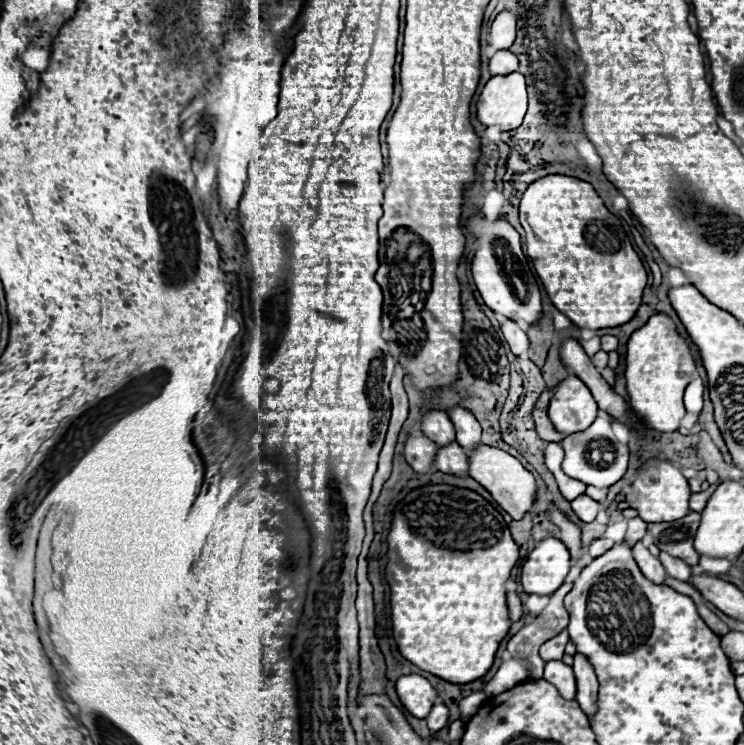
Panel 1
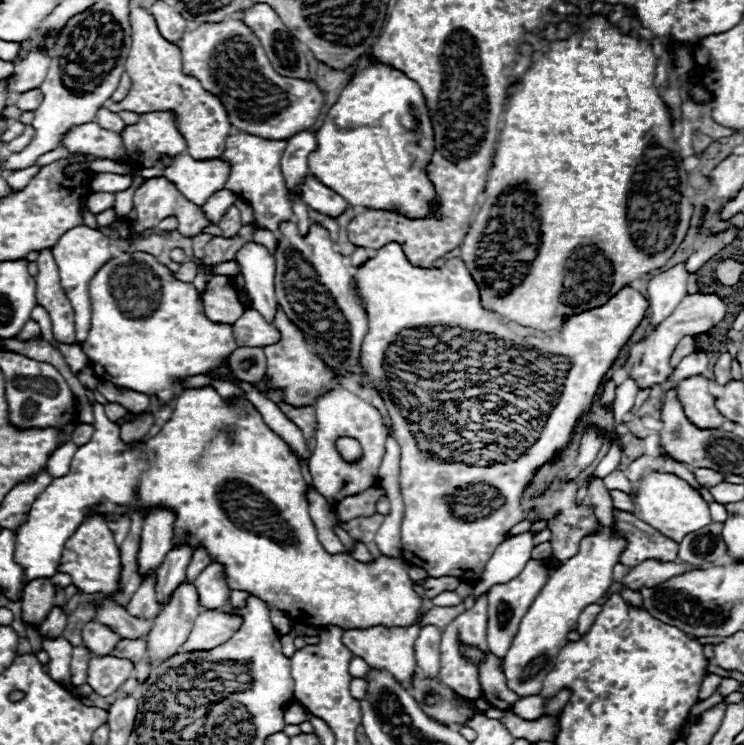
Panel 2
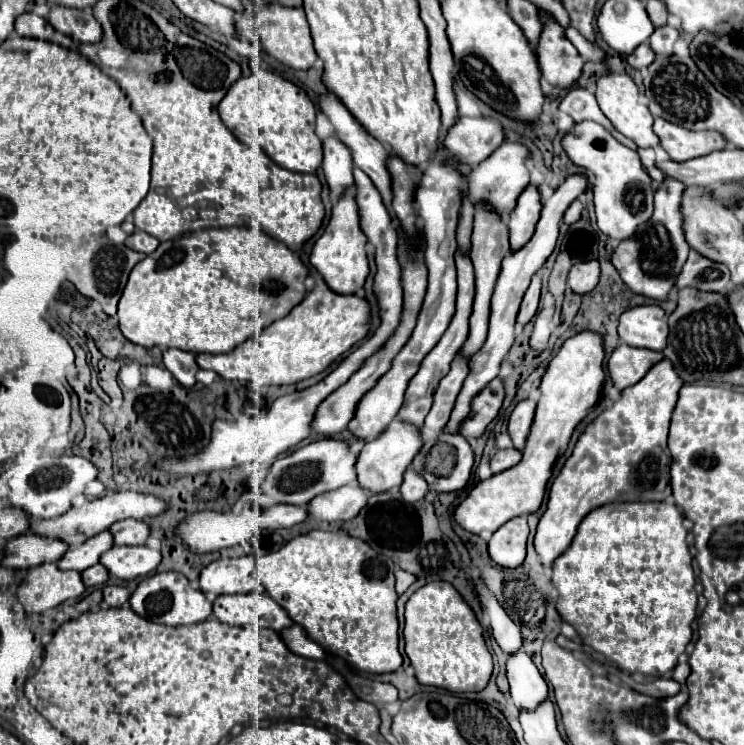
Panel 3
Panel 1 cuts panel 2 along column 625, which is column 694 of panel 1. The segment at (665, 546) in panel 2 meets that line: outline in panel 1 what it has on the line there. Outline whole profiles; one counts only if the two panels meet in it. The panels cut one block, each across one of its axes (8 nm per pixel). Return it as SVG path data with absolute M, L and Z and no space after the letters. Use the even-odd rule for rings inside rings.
M688 512L684 518L674 522L660 522L648 524L648 538L656 544L662 552L668 552L674 558L684 560L686 564L698 564L698 552L694 552L694 536L700 524L698 512Z

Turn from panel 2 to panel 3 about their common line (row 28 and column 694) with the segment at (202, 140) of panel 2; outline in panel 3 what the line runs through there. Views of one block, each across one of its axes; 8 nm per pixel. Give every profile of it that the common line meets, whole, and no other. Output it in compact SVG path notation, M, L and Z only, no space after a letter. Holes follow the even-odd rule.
M654 118L654 132L660 138L660 146L668 152L670 160L674 162L700 158L714 150L724 150L728 146L726 138L720 132L692 132L686 128L678 128L662 118Z

